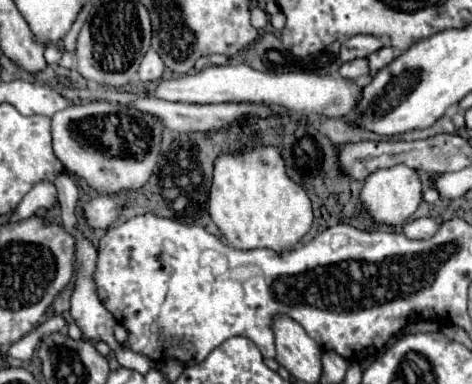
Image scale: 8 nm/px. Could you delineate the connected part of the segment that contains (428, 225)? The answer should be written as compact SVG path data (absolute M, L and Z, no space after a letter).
M420 217L420 219L408 221L402 227L402 233L410 239L426 239L426 237L432 237L436 231L438 231L438 223L430 217Z

